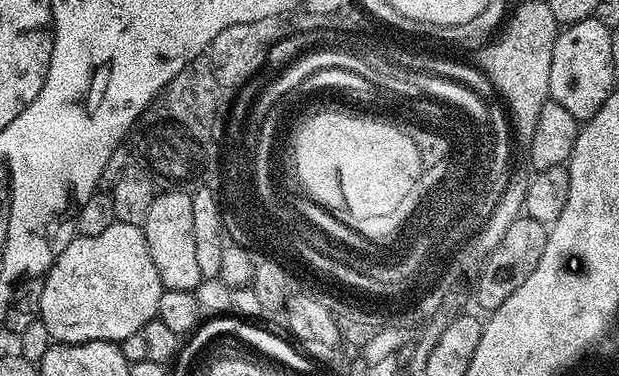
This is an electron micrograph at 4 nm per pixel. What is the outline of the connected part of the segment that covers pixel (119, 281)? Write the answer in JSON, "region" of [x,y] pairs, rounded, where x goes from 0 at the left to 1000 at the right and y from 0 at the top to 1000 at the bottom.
{"region":[[[187,593],[170,604],[157,625],[123,625],[99,668],[69,737],[61,851],[73,859],[84,910],[103,918],[129,918],[145,907],[184,907],[195,912],[215,891],[215,880],[252,851],[254,806],[260,806],[265,763],[254,710],[247,710],[247,678],[241,678],[241,646],[234,646],[229,606],[221,598]]]}

